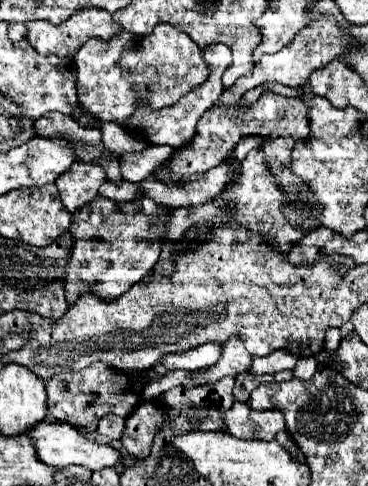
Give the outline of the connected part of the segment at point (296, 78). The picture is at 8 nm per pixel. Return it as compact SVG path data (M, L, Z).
M326 16L326 18L322 18L322 20L316 20L316 22L312 22L310 26L306 26L302 32L298 32L298 34L294 36L294 40L292 40L290 44L286 44L282 50L278 50L276 54L264 54L250 74L238 78L234 86L226 88L226 90L220 94L216 106L220 106L220 108L232 108L246 90L256 88L256 86L266 84L266 82L280 82L280 84L296 86L296 88L298 88L300 84L304 84L304 82L308 80L310 72L314 72L314 70L322 68L324 64L336 60L336 58L342 56L350 46L352 46L352 38L348 36L348 32L342 32L342 28L338 28L338 24L336 24L334 18Z

